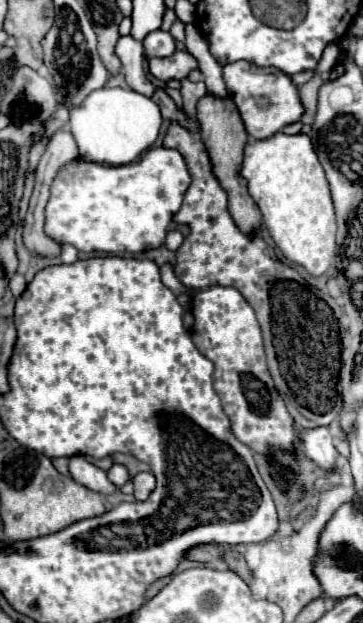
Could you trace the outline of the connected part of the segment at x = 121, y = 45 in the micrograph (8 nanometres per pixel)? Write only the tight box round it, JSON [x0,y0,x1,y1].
[116,35,156,97]

